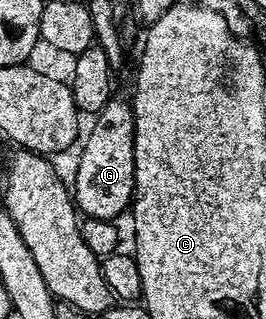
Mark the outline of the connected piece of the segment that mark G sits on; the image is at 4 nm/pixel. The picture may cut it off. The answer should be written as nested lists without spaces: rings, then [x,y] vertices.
[[[111,96],[104,109],[95,114],[95,119],[86,141],[81,144],[80,169],[76,169],[76,177],[72,184],[72,198],[77,210],[83,216],[117,220],[122,210],[131,206],[134,197],[134,111],[133,104],[126,98]]]

